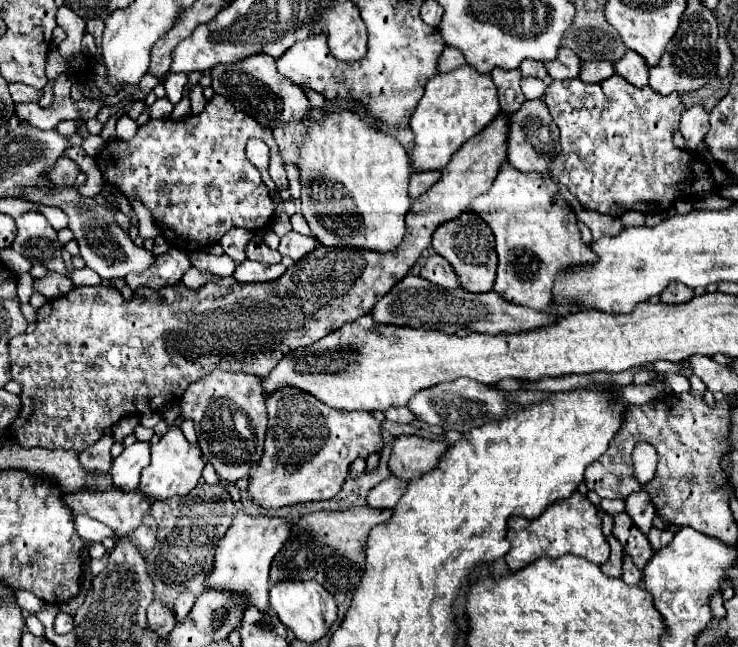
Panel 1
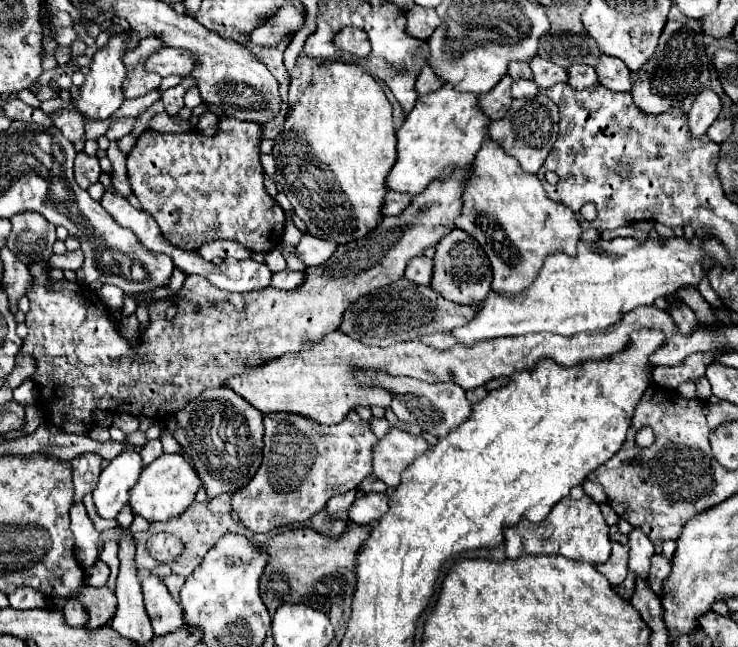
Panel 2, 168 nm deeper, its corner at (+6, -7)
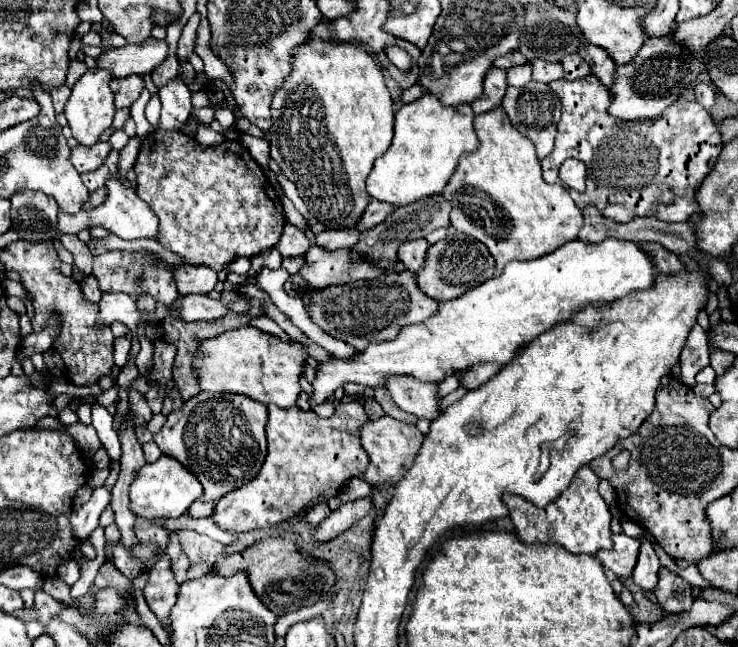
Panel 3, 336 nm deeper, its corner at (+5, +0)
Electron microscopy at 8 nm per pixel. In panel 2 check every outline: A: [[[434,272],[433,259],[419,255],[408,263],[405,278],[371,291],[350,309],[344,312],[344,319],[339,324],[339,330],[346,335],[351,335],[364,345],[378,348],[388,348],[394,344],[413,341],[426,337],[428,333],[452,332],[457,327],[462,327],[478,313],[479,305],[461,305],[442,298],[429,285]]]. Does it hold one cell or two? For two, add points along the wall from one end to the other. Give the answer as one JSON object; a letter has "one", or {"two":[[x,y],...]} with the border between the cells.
{"A":{"two":[[404,278],[417,284],[428,286]]}}

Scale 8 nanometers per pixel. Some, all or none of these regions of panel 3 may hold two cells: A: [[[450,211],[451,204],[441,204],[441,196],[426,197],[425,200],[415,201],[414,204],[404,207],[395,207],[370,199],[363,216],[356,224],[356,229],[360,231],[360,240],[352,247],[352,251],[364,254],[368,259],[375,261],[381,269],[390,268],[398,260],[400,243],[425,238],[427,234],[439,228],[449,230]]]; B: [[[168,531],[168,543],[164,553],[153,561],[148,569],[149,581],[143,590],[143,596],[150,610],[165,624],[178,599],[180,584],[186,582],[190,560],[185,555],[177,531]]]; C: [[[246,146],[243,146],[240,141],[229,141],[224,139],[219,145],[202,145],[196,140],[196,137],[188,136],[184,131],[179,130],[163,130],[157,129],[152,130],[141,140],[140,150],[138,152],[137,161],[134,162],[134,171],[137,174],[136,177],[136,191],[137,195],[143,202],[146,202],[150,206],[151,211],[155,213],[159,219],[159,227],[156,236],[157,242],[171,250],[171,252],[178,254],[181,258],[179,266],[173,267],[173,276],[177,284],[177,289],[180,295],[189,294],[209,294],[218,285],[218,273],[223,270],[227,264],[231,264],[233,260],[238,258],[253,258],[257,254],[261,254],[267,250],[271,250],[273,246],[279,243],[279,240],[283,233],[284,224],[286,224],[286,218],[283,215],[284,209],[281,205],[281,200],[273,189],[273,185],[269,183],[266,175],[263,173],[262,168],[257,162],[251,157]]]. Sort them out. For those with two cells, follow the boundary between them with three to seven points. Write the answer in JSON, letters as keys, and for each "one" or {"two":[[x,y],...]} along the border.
{"A":{"two":[[395,207],[382,221],[360,232]]},"B":{"two":[[164,553],[170,559],[171,571],[179,584]]},"C":{"two":[[179,265],[207,265],[217,273]]}}

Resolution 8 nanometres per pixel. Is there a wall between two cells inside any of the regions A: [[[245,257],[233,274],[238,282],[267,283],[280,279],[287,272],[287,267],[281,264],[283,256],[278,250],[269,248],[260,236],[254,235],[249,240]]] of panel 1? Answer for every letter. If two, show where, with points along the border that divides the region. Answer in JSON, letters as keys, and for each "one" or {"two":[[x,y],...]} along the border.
{"A":{"two":[[246,258],[266,264],[280,263]]}}

